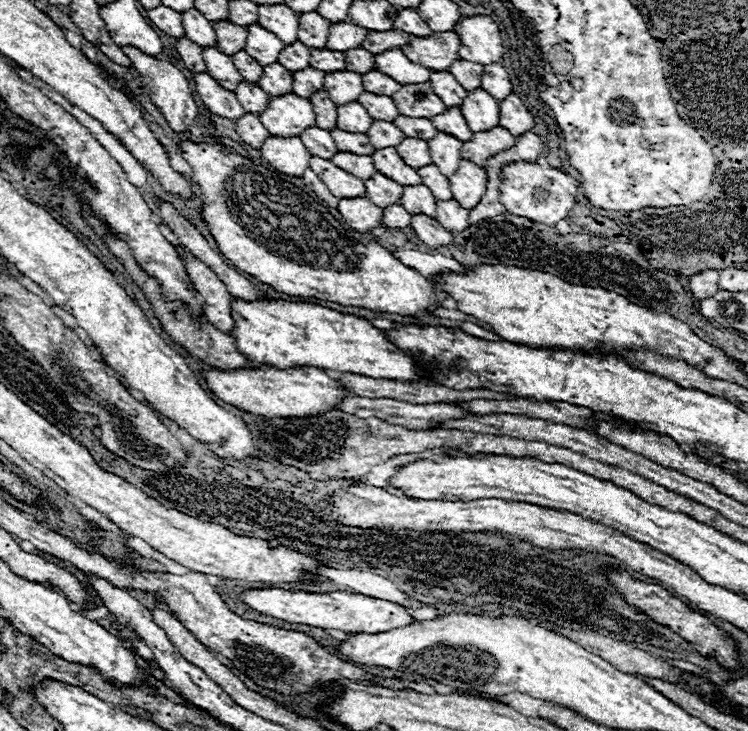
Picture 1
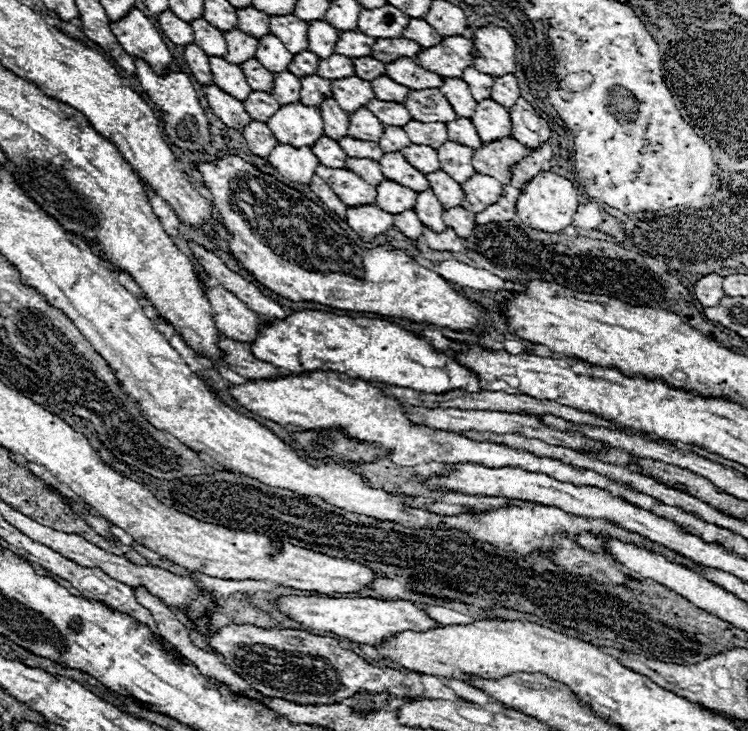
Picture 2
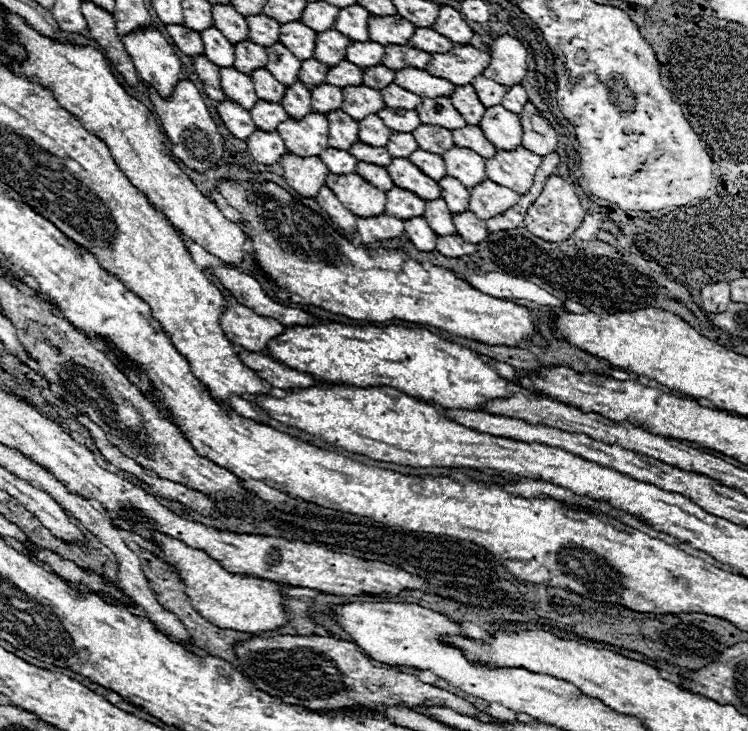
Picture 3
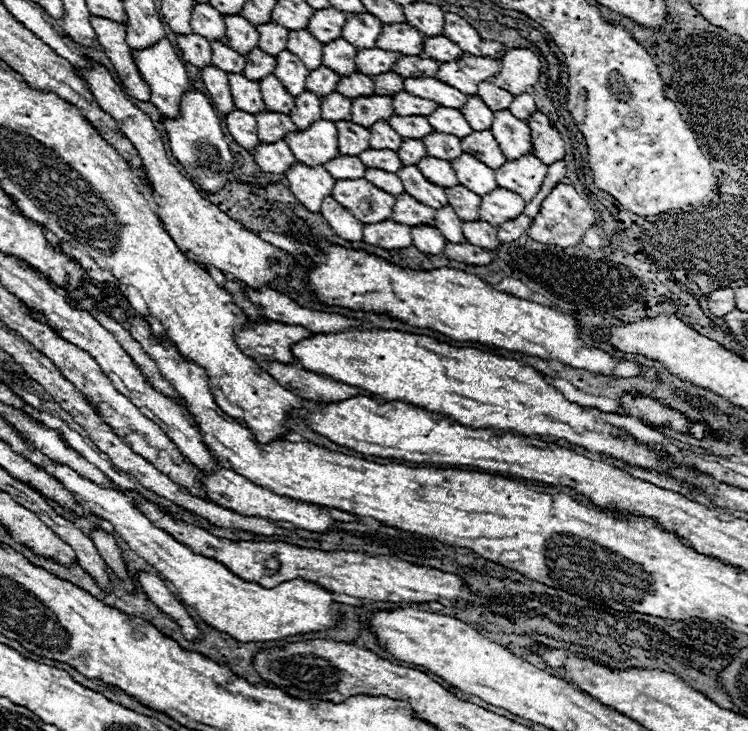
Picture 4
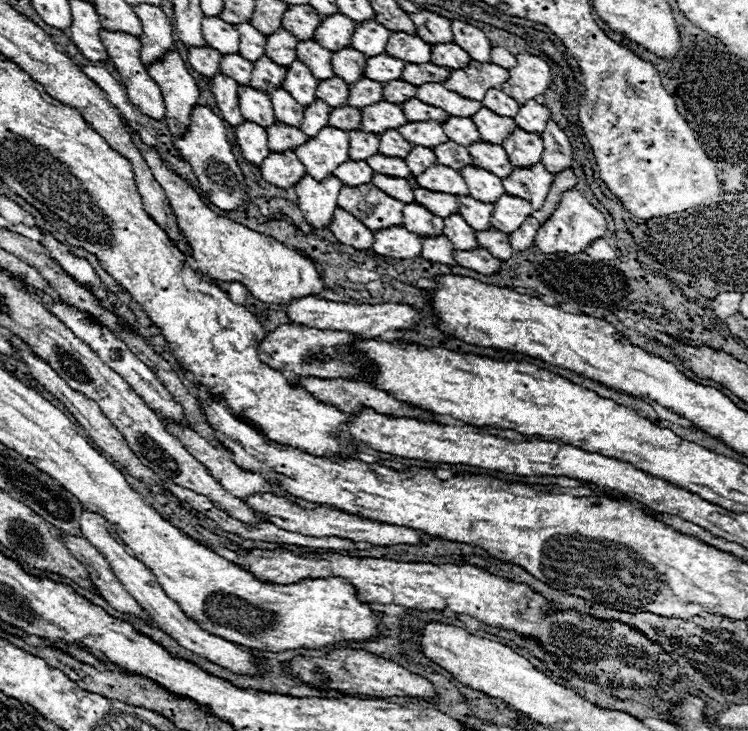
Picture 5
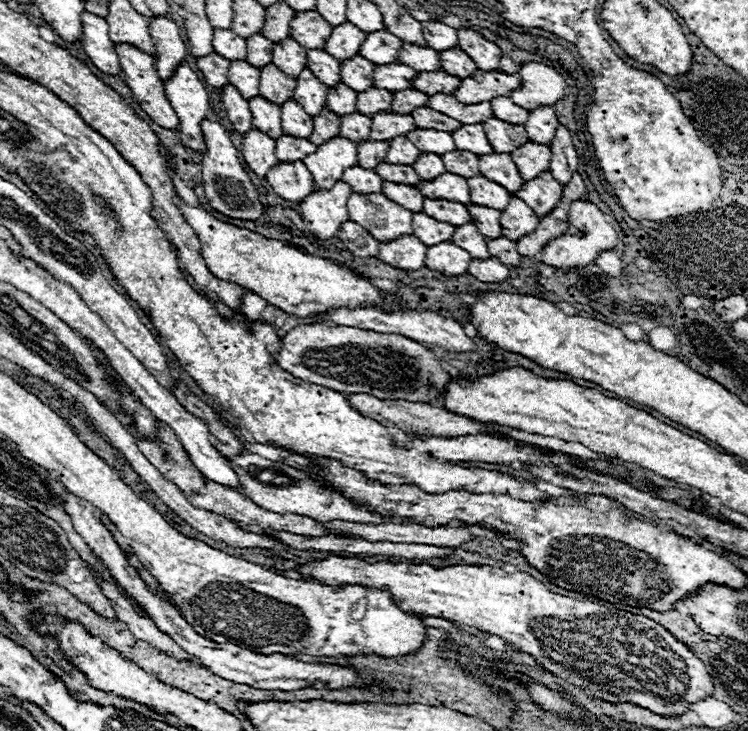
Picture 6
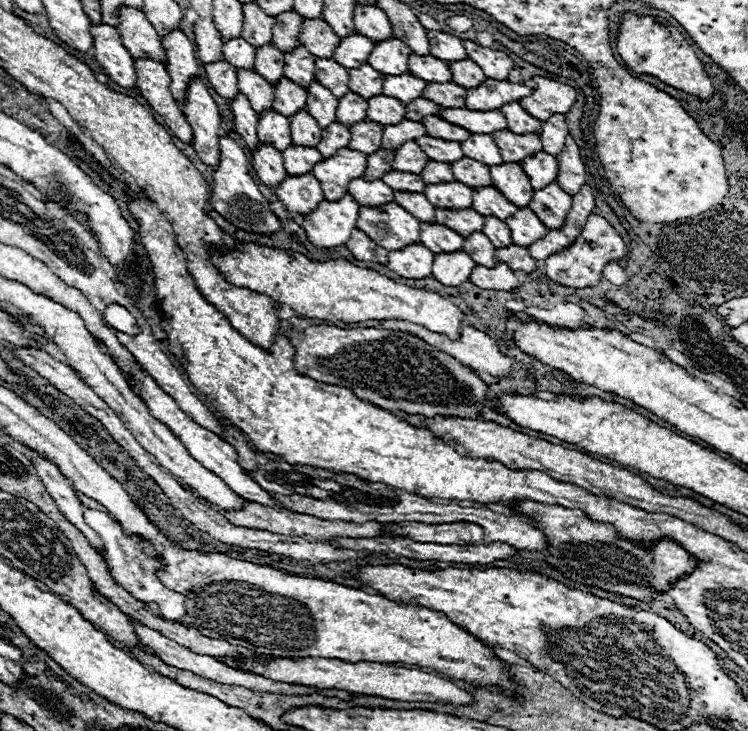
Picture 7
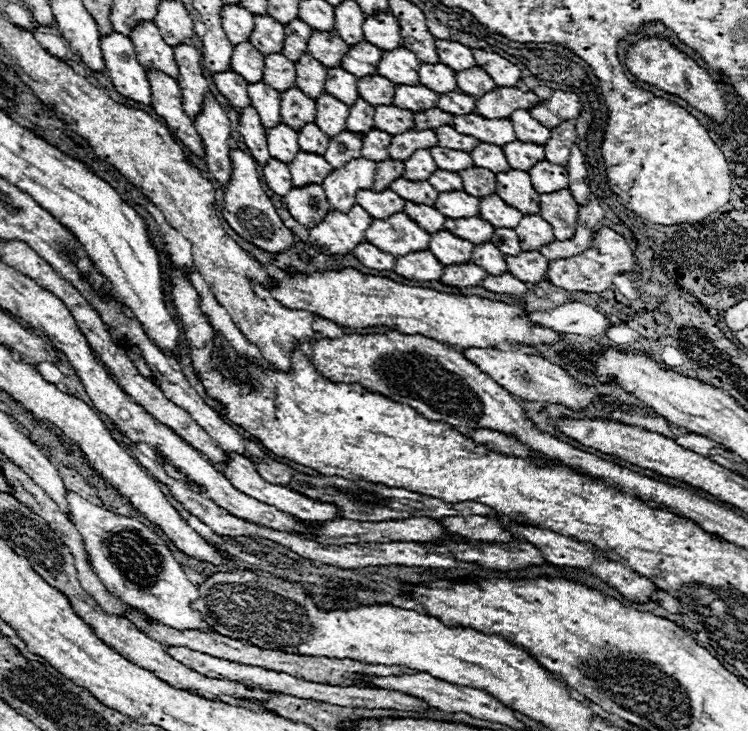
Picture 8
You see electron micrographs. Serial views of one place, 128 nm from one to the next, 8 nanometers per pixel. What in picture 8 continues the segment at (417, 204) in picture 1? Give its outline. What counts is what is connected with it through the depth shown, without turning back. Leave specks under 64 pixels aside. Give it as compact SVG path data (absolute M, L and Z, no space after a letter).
M490 242L474 246L474 250L472 250L472 262L482 266L488 274L494 274L494 276L500 276L500 274L506 272L504 254L494 244L490 244Z

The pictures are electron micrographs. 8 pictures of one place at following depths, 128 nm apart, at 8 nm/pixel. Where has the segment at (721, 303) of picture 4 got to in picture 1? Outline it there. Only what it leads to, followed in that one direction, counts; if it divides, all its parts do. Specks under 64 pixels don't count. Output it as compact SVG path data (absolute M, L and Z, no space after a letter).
M704 270L690 276L690 292L694 298L702 300L708 296L714 296L718 292L718 272L716 270Z

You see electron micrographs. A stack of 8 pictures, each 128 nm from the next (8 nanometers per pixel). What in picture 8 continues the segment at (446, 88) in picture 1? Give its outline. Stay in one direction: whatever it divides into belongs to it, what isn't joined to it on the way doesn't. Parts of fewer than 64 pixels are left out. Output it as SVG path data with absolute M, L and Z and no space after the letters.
M514 140L510 144L504 144L502 150L504 150L504 156L512 168L524 168L526 172L538 160L544 160L544 148L538 144L524 144L520 140Z

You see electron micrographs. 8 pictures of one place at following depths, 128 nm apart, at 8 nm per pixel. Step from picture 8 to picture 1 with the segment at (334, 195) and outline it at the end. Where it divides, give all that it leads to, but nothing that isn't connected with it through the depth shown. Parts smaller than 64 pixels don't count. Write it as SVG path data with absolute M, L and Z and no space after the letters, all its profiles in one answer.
M294 92L270 96L266 110L258 116L272 136L300 136L300 132L314 126L310 100Z

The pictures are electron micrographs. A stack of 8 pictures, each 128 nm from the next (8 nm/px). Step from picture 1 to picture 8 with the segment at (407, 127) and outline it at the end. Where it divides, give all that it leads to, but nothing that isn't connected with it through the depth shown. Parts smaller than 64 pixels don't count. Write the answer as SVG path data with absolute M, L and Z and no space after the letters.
M468 168L464 172L458 172L464 184L464 192L482 198L496 192L496 174L488 172L486 168Z

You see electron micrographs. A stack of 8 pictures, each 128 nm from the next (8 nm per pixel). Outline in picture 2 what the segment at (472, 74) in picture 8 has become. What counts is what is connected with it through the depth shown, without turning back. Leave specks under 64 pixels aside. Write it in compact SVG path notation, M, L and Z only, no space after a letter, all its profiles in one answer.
M410 18L402 36L418 42L422 48L430 48L432 44L438 44L442 40L442 36L430 24L426 24L422 18Z

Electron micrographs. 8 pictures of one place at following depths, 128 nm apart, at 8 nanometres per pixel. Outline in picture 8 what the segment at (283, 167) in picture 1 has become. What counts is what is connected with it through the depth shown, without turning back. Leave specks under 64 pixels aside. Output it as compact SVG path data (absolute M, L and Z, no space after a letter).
M354 204L350 212L330 210L326 218L310 228L308 242L314 248L320 248L320 252L332 252L332 254L350 254L358 242L364 240L364 232L370 224L368 212Z

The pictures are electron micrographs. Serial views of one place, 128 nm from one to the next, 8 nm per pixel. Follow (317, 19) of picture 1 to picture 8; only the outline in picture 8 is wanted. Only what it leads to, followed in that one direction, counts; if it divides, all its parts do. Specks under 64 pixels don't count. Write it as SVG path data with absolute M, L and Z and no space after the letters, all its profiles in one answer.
M364 76L358 80L358 94L370 102L372 106L378 104L392 104L392 96L394 96L394 84L390 80L386 80L384 76Z

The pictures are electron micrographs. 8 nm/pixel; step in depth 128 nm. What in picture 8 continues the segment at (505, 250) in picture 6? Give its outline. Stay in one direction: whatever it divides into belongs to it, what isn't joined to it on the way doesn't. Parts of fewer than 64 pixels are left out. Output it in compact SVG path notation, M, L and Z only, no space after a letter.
M520 252L518 256L506 256L506 266L512 276L524 282L540 282L546 278L548 260L544 260L540 252Z

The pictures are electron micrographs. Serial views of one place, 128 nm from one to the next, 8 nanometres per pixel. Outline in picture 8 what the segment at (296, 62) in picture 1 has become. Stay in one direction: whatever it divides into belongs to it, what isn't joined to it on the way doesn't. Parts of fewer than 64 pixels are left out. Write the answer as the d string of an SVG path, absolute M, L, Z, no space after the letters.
M358 98L352 106L350 106L350 114L346 118L346 130L362 134L368 128L374 128L374 106L364 102L362 98Z

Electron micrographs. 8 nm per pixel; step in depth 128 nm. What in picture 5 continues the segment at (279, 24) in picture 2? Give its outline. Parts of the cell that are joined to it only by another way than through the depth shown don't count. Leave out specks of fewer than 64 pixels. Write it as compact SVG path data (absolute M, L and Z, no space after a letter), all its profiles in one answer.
M298 40L296 56L298 60L304 60L304 64L308 64L308 68L318 80L326 80L328 76L334 76L330 64L330 52L320 44L316 44L314 40Z

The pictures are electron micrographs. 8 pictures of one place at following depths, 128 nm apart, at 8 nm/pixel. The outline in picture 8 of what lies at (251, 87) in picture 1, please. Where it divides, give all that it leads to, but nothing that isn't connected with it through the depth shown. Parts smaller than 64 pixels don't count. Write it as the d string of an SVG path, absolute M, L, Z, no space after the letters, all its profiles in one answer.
M298 152L296 158L288 164L292 172L292 184L302 186L302 184L322 184L324 176L332 172L332 166L320 156L312 152Z

